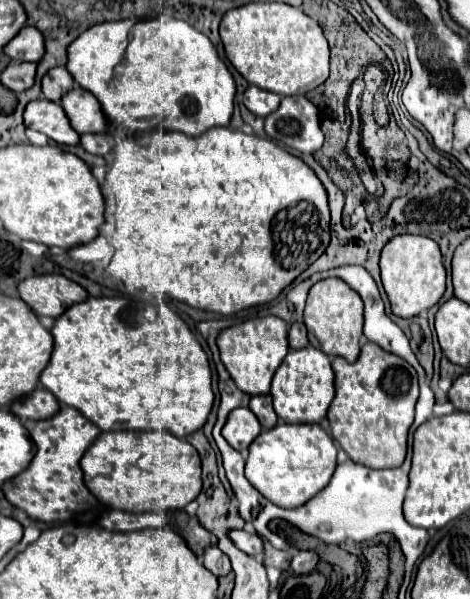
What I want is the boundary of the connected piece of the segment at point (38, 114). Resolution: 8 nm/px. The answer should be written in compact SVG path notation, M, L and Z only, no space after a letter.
M47 99L29 101L23 111L23 121L29 129L45 133L49 139L53 139L59 145L77 145L79 143L79 135L69 125L69 119L67 119L63 107L53 101L47 101Z

